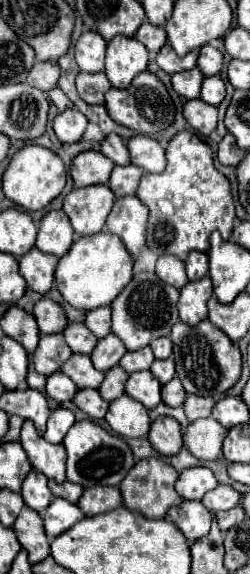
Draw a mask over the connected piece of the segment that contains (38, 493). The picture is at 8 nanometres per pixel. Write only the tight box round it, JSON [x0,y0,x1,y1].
[20,471,54,511]

